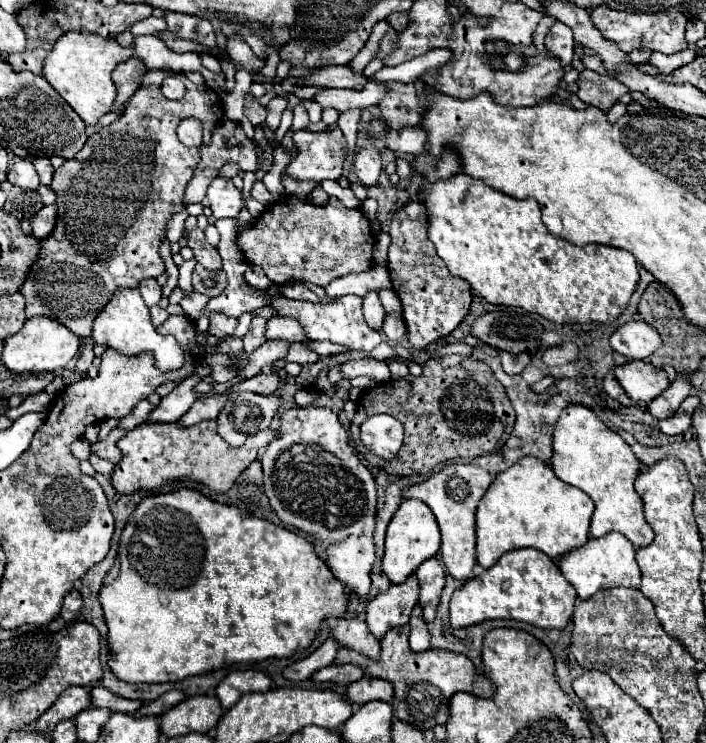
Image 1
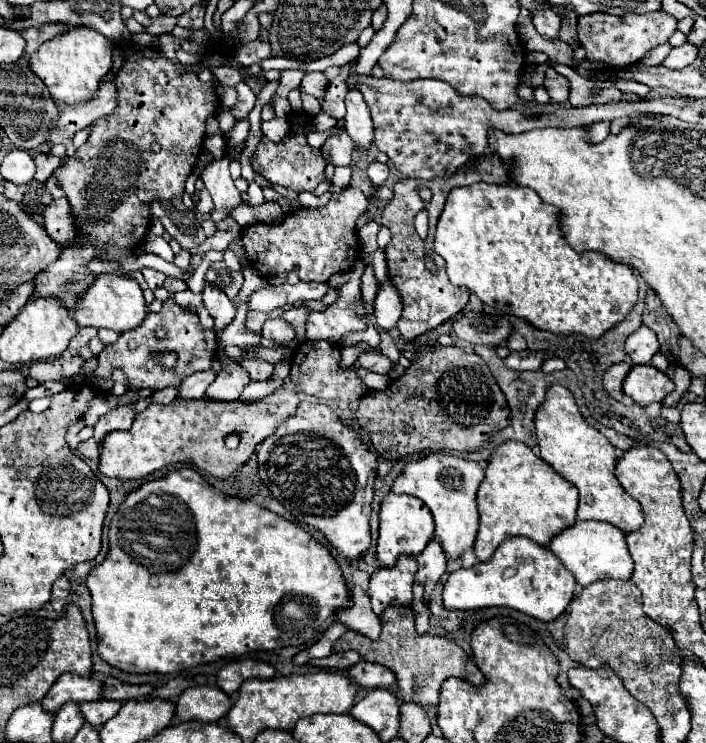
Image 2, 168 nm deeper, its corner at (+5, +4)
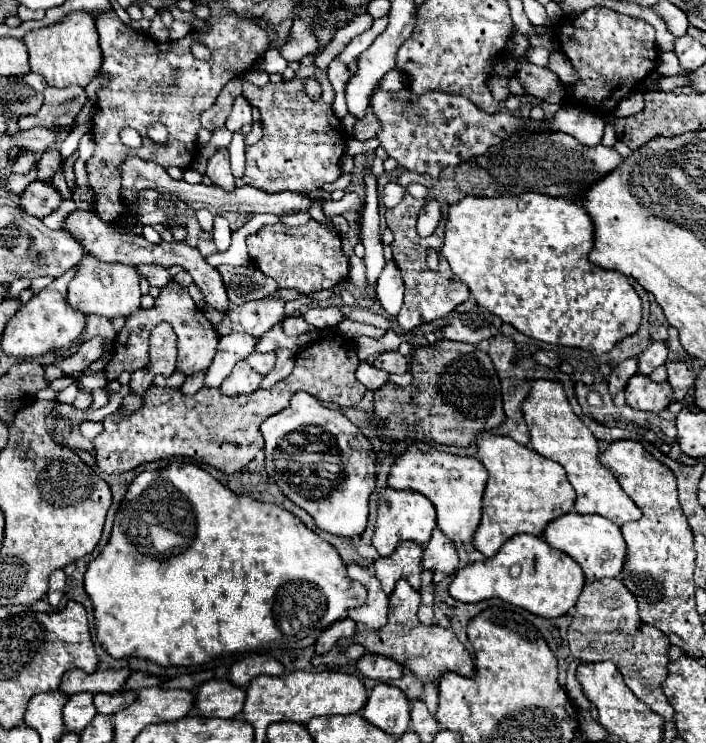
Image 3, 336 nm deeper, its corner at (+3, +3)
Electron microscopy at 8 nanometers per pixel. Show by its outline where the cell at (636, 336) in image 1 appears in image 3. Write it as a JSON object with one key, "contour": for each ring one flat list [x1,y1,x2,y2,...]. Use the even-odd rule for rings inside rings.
{"contour":[[653,341,641,355,639,355,639,373,649,375,655,367,667,363,667,347,663,341]]}

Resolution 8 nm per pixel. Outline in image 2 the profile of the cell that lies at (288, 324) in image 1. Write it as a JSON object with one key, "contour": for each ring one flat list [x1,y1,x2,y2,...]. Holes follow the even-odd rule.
{"contour":[[301,306,301,308,291,308,289,312,283,312,283,320,289,322,295,328,295,342,305,342,305,314,309,312,309,308]]}

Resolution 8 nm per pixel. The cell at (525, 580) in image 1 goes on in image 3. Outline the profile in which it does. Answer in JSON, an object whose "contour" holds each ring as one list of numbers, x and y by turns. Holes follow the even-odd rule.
{"contour":[[515,535,507,543,503,543,495,557,459,569,453,583,449,585,449,595,463,603,477,603,497,597,539,617,555,619,565,615,577,603,583,585,583,569,567,553,553,549,541,537]]}

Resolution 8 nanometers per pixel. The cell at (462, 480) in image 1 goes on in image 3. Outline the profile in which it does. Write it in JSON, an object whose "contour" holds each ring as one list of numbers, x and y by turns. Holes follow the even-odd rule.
{"contour":[[427,443,409,445,395,459,387,477,387,485,393,489,413,489,425,495,437,509,439,529,451,537,453,543,465,543,473,539,473,533,481,521,481,495,485,491,485,483,487,469,477,459,439,451]]}

